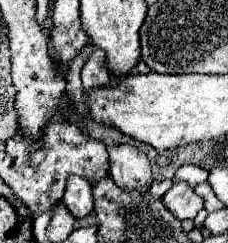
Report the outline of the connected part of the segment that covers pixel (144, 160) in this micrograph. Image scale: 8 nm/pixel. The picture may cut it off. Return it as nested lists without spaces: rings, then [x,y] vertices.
[[[108,145],[110,155],[110,177],[116,185],[124,189],[140,189],[152,185],[152,173],[148,157],[136,147],[124,145]]]

